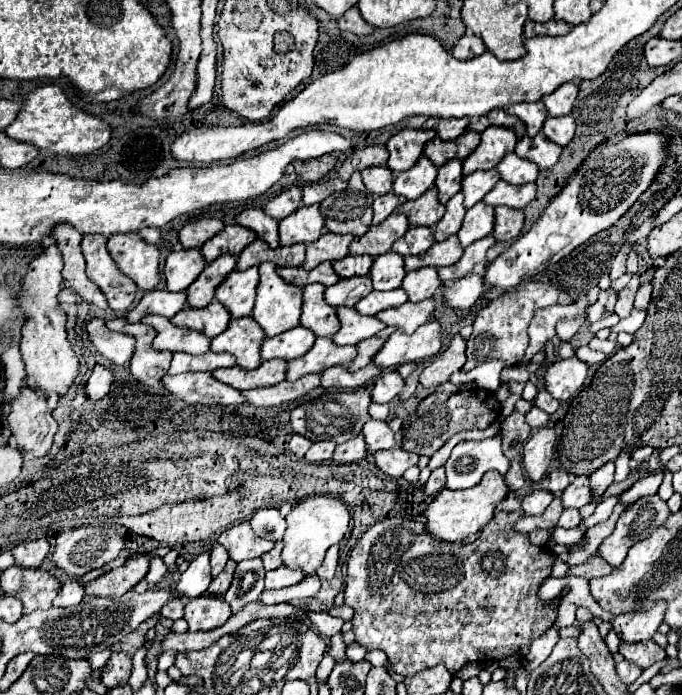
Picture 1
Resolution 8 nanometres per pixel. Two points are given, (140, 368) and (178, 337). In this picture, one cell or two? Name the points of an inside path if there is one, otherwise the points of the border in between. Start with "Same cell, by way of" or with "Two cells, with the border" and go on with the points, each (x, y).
Two cells, with the border (142, 323), (148, 324), (156, 330), (156, 336), (152, 343), (153, 348), (155, 350), (171, 351), (174, 353)

